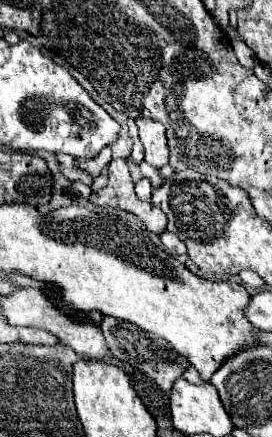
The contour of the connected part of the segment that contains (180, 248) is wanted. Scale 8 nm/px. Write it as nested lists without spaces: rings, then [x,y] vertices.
[[[162,232],[160,234],[160,240],[162,240],[162,244],[164,244],[164,248],[170,252],[170,254],[186,254],[186,248],[184,248],[184,244],[172,234],[172,232]]]

